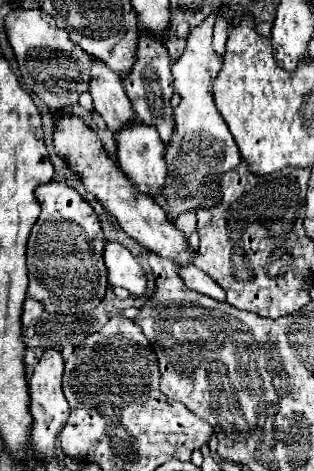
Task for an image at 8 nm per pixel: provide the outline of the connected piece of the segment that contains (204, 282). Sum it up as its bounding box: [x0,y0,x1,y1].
[179,265,226,301]

